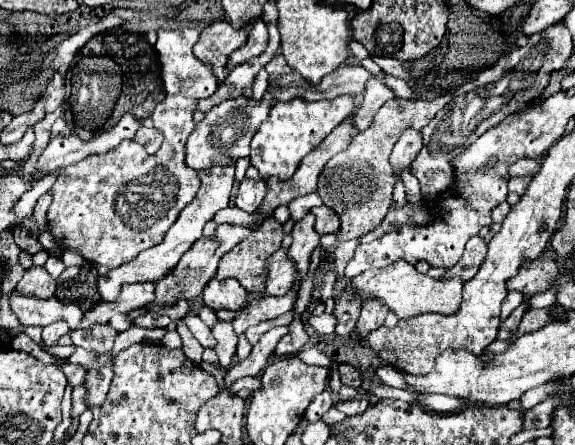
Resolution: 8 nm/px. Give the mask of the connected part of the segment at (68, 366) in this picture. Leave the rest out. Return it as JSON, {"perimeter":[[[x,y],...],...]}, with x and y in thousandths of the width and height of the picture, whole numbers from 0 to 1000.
{"perimeter":[[[111,813],[99,820],[99,825],[117,845],[120,863],[123,863],[127,872],[130,872],[130,867],[141,867],[141,858],[148,854],[148,827],[144,827],[144,820]]]}

